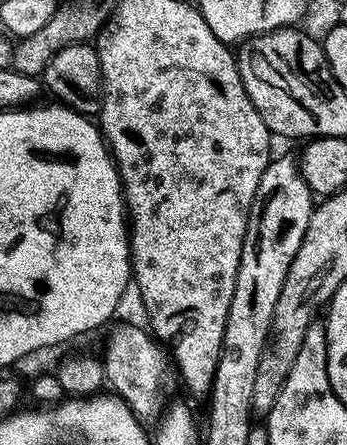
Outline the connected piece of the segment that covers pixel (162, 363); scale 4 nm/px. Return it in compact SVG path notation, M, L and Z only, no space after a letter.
M126 324L111 334L110 349L104 355L106 379L109 387L126 401L126 405L139 420L158 422L164 415L162 383L165 382L166 371L172 368L172 364L163 345L149 331L146 332Z

